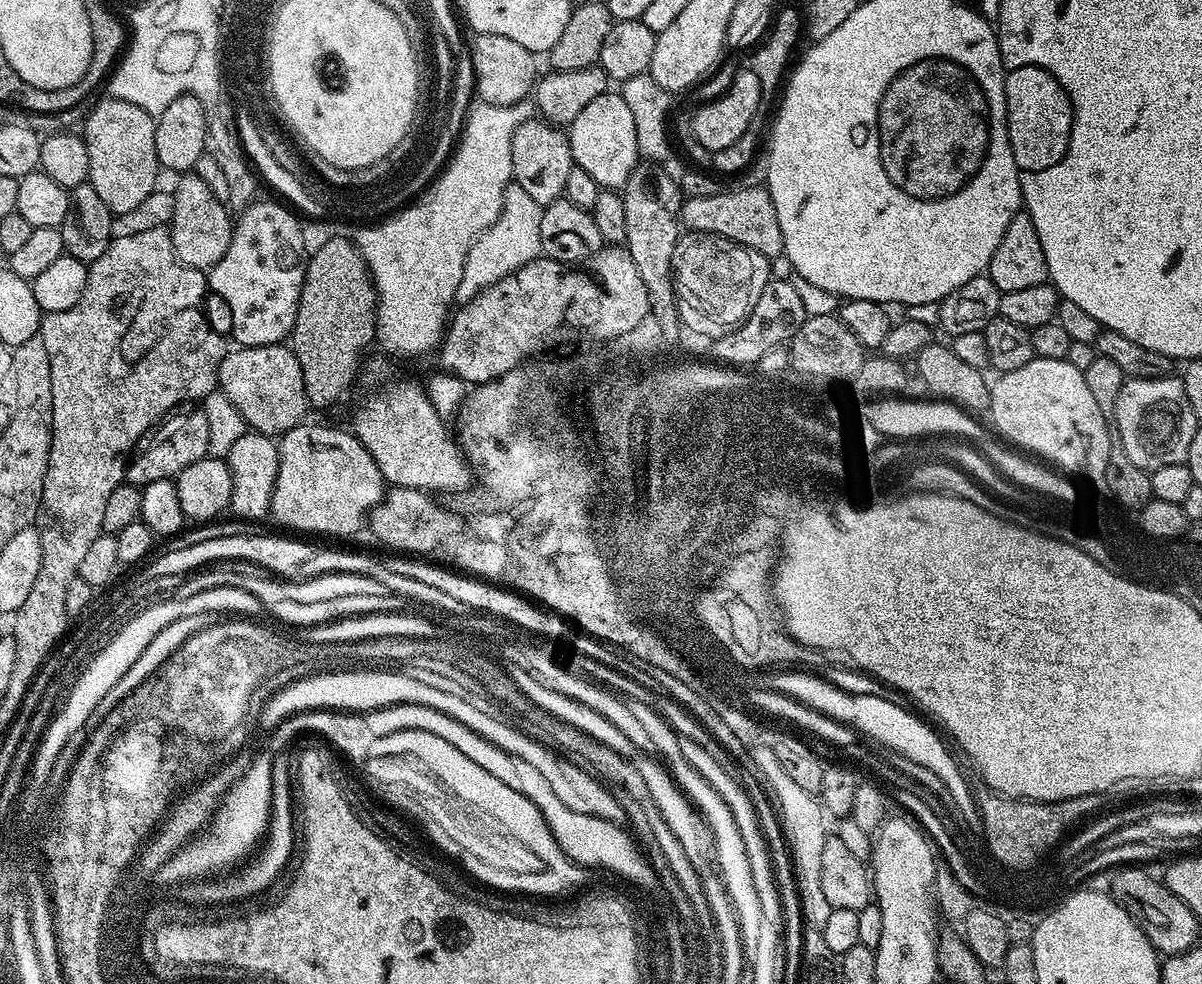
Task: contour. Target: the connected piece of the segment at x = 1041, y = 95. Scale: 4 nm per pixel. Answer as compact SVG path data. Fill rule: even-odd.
M1031 64L1011 69L1004 93L1011 153L1021 173L1038 173L1056 165L1068 149L1073 124L1072 103L1063 86L1045 68Z

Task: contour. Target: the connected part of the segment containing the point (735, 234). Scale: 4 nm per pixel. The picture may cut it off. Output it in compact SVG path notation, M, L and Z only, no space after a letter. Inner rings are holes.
M764 186L736 188L733 192L721 190L718 194L710 194L710 198L687 198L681 203L679 219L687 231L722 234L722 238L750 246L750 250L758 250L758 254L769 258L784 251L778 210L774 210L774 202Z

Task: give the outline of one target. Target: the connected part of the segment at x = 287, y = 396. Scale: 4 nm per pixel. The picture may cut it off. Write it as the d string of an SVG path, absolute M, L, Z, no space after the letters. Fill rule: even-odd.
M283 343L267 344L257 348L233 347L222 358L216 375L219 391L230 398L234 410L242 414L245 425L263 436L279 438L305 419L310 412L306 390L302 382L302 370L291 347Z

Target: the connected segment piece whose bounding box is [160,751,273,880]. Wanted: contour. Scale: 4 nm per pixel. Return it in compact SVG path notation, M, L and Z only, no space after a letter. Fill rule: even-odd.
M271 751L260 752L253 758L252 765L249 763L240 779L224 793L211 827L169 857L160 872L161 879L176 880L180 876L188 876L188 872L216 868L216 864L233 864L240 860L244 862L257 851L268 831L272 812L272 758Z

